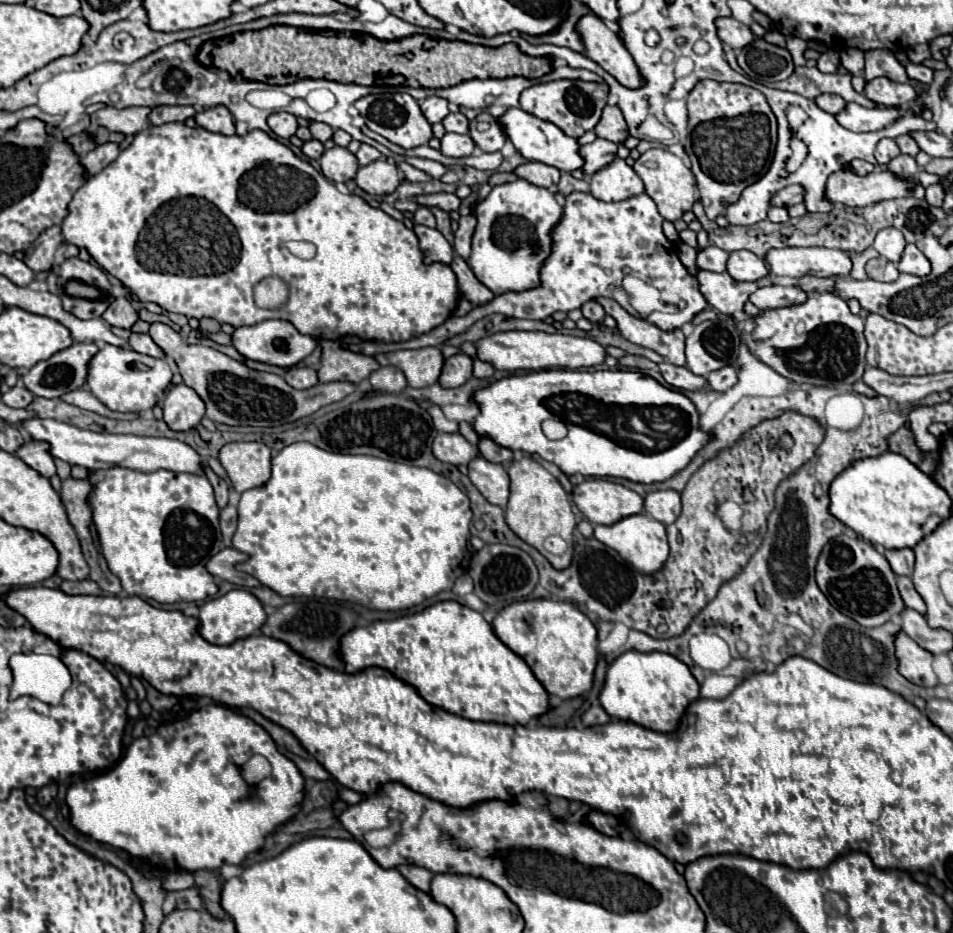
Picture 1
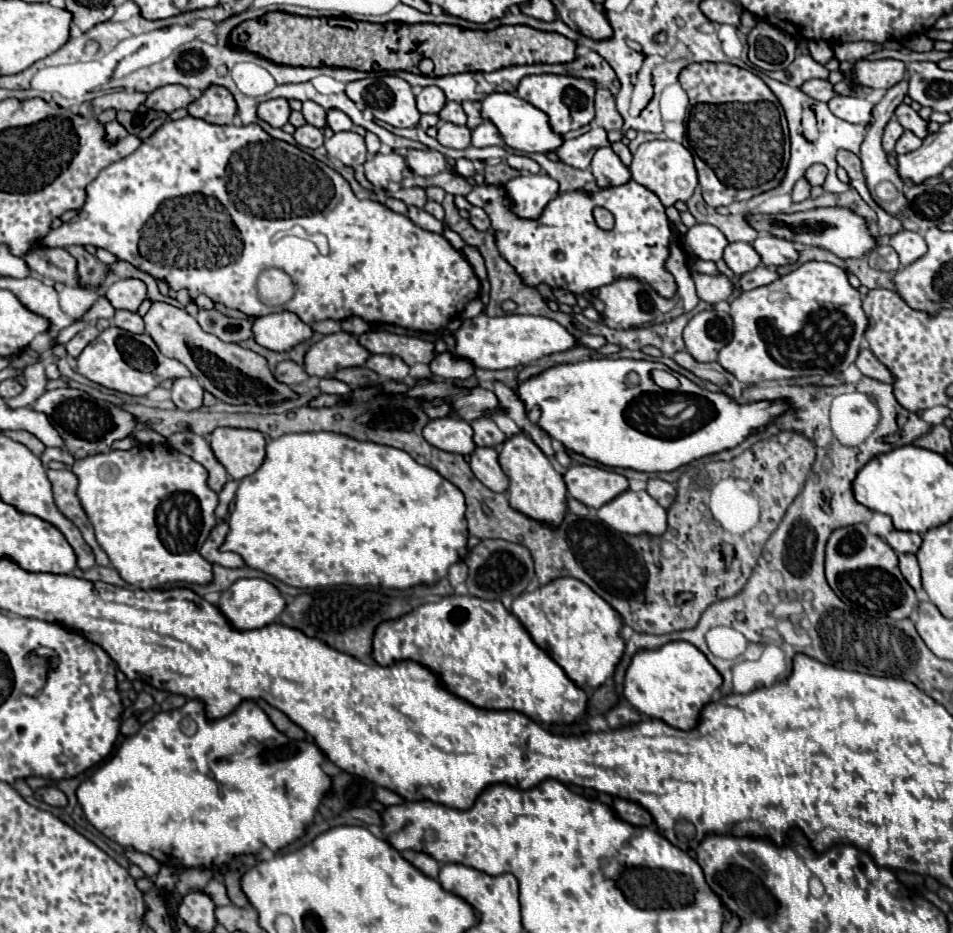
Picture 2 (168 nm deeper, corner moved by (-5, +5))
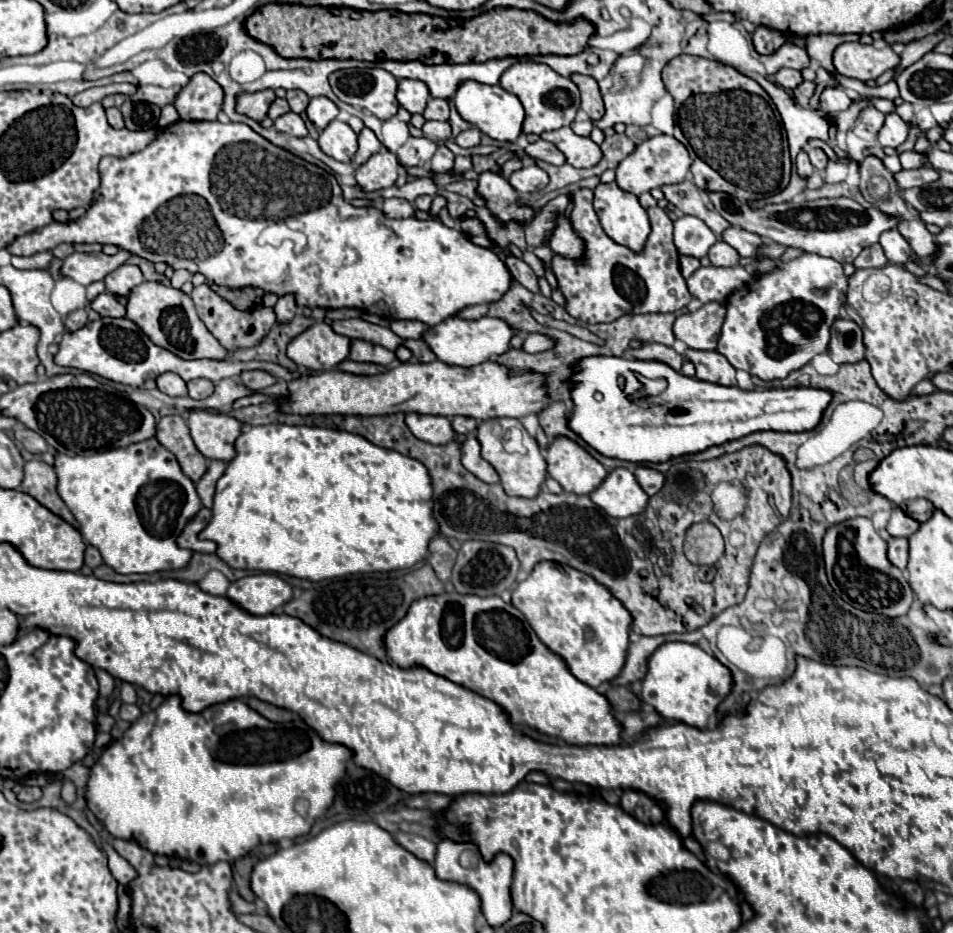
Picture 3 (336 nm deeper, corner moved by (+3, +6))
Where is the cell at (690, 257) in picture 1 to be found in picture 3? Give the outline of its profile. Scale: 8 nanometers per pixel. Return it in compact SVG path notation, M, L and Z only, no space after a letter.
M700 267L692 273L692 277L686 281L692 297L700 299L702 303L718 301L726 303L726 299L732 295L732 291L744 287L752 279L752 273L744 267Z

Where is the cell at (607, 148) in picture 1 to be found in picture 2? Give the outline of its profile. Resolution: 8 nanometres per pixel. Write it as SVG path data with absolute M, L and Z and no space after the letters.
M592 126L590 132L574 138L574 140L564 140L564 144L560 148L556 148L556 156L560 162L564 162L572 168L586 170L590 166L590 160L592 160L596 148L602 148L602 146L610 146L610 142L606 138L606 130L600 126Z

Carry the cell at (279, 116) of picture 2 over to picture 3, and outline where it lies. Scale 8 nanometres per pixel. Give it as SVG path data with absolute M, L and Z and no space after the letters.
M272 89L256 91L256 93L240 93L236 97L236 111L252 117L254 121L262 121L268 117L268 109L274 103L276 95Z

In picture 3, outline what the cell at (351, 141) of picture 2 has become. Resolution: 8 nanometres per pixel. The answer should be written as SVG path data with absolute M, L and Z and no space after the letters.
M334 119L326 129L322 129L318 143L326 155L330 155L342 163L352 163L352 159L358 151L356 133L338 119Z

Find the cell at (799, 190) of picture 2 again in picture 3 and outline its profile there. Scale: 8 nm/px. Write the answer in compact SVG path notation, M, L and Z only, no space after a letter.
M800 151L798 159L796 159L796 171L798 171L798 175L800 175L802 179L808 179L808 177L814 173L814 167L812 167L806 151Z

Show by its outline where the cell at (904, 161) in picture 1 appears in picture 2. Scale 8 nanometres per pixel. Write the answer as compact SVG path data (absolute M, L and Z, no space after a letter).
M904 130L904 136L900 136L900 140L896 142L896 154L906 154L906 152L912 152L916 148L920 148L922 140L910 132L910 130Z

